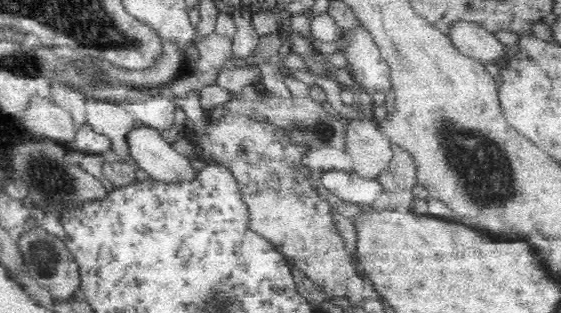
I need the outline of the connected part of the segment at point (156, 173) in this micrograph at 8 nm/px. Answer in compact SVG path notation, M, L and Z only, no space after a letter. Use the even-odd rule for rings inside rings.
M138 126L128 134L129 160L137 162L150 178L159 182L180 183L194 181L200 170L195 170L191 159L176 152L157 129Z

